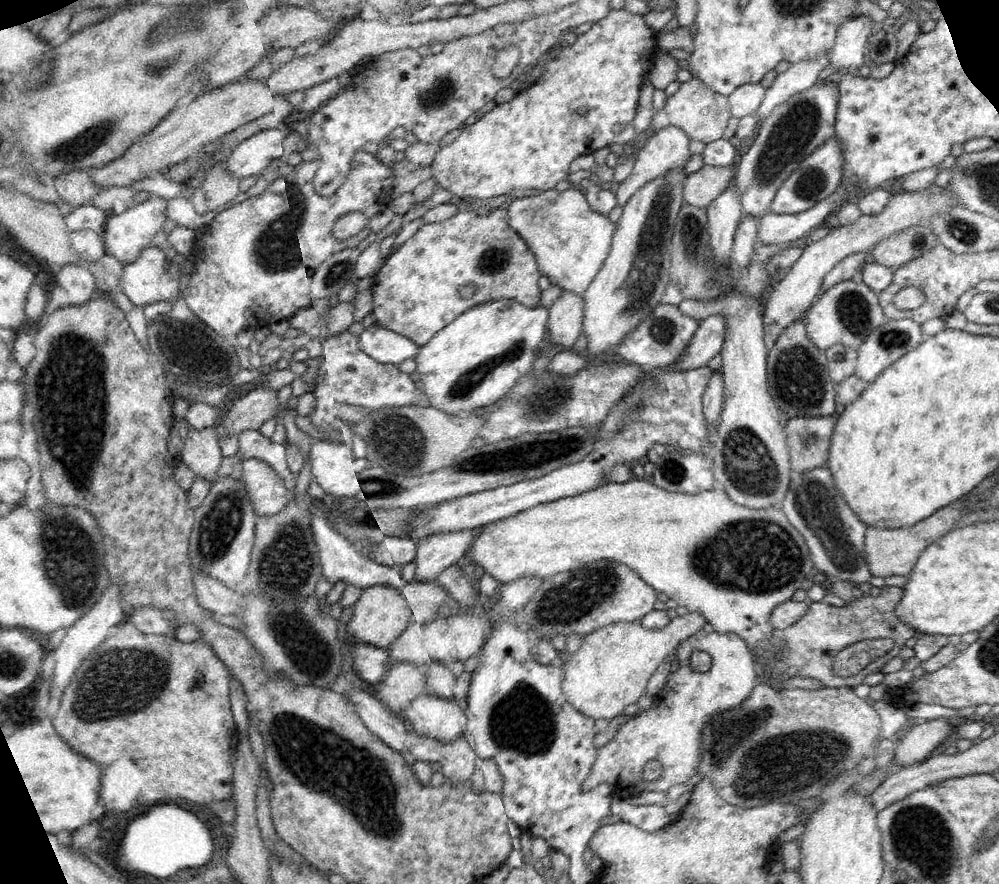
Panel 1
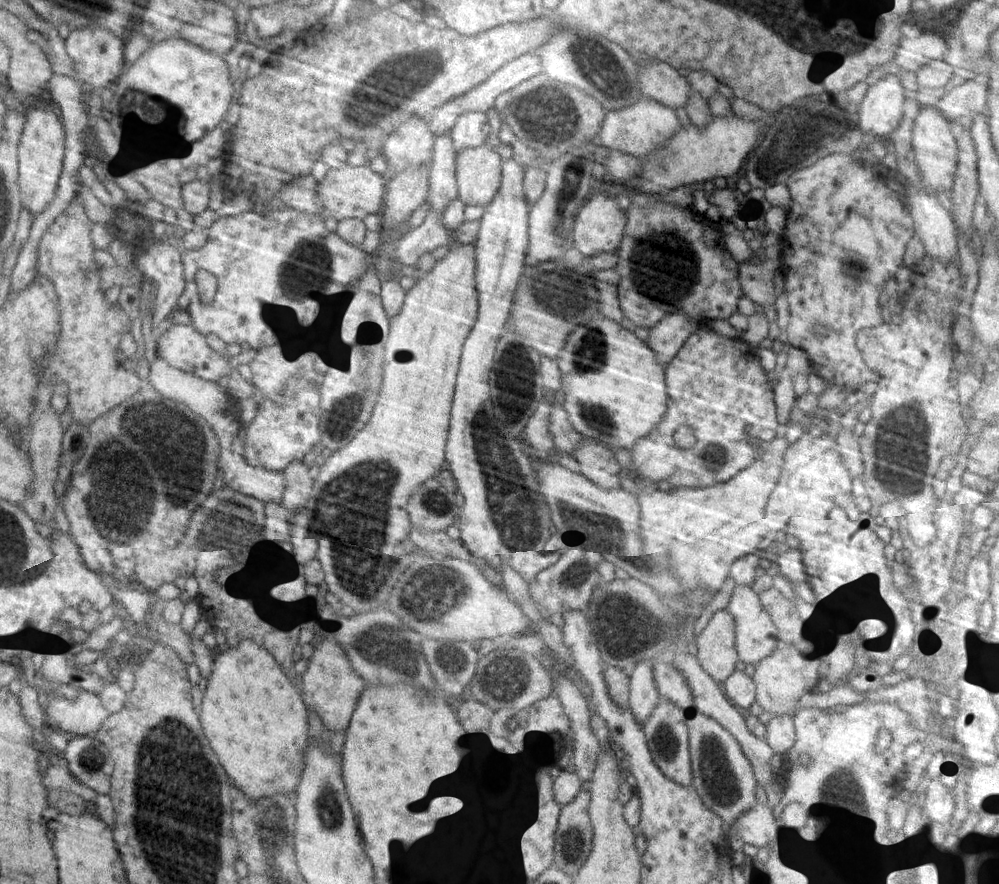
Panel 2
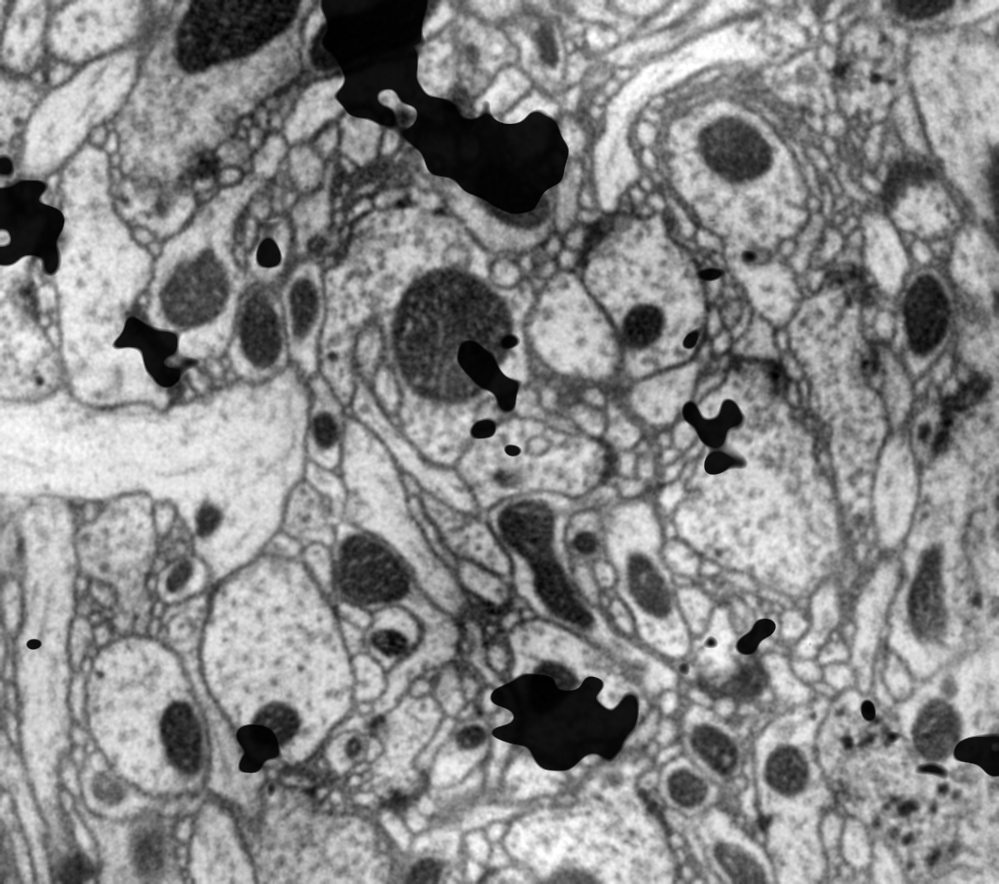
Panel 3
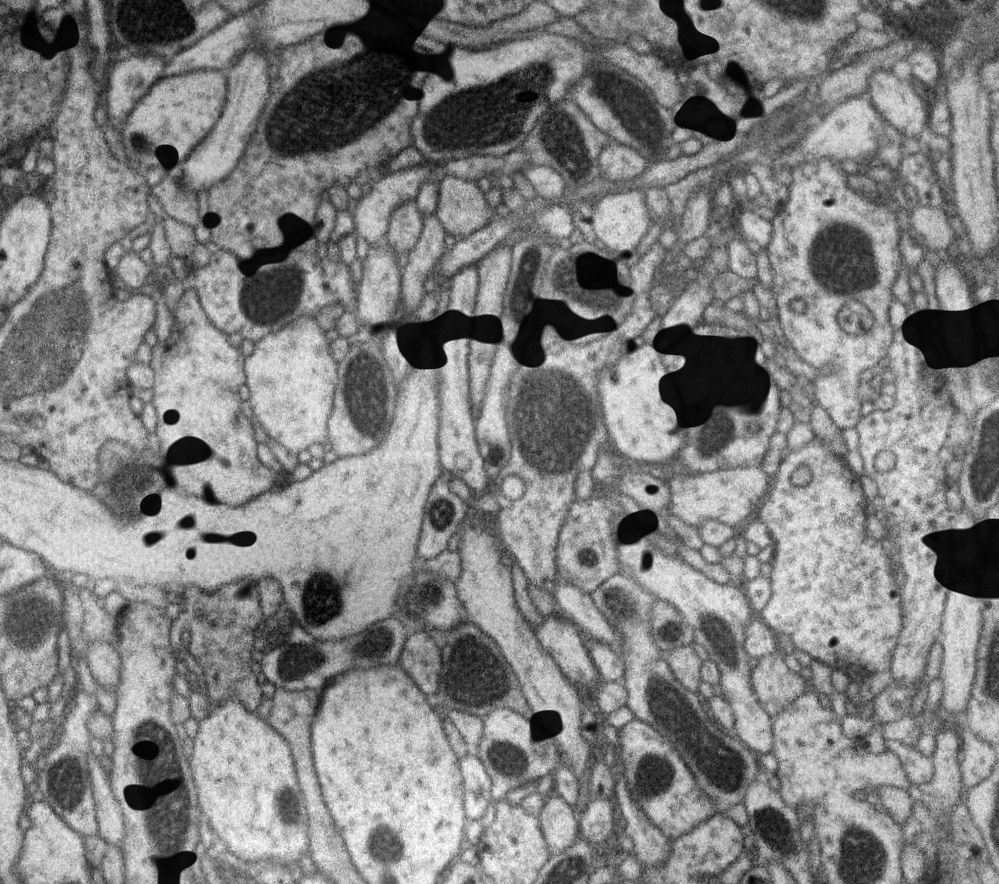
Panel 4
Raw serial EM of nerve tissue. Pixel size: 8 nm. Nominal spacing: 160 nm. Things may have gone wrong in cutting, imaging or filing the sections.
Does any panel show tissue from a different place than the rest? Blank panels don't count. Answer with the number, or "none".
none

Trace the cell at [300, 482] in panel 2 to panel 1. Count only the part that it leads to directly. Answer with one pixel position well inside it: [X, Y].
[611, 669]

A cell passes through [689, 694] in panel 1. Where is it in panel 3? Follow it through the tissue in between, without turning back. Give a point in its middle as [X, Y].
[99, 269]

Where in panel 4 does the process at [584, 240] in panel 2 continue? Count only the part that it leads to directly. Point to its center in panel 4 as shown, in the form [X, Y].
[622, 221]

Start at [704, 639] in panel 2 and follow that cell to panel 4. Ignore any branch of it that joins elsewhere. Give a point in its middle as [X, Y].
[685, 665]

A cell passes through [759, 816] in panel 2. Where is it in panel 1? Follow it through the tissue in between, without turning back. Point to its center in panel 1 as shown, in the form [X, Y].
[848, 52]

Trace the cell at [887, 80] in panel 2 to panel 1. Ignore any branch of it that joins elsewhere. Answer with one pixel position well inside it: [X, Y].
[151, 276]

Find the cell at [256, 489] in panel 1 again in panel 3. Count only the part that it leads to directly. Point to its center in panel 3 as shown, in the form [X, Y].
[509, 86]

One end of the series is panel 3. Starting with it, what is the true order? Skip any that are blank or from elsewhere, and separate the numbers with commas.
3, 4, 1, 2

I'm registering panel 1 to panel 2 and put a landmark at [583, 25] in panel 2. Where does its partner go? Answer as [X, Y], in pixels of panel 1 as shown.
[184, 597]

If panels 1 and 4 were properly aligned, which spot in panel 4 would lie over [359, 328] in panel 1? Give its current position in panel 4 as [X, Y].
[701, 304]

